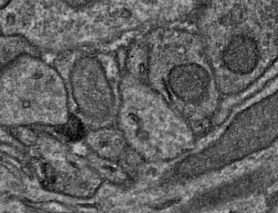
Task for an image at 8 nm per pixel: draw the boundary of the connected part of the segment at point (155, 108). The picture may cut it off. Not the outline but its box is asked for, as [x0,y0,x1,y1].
[116,71,197,161]

